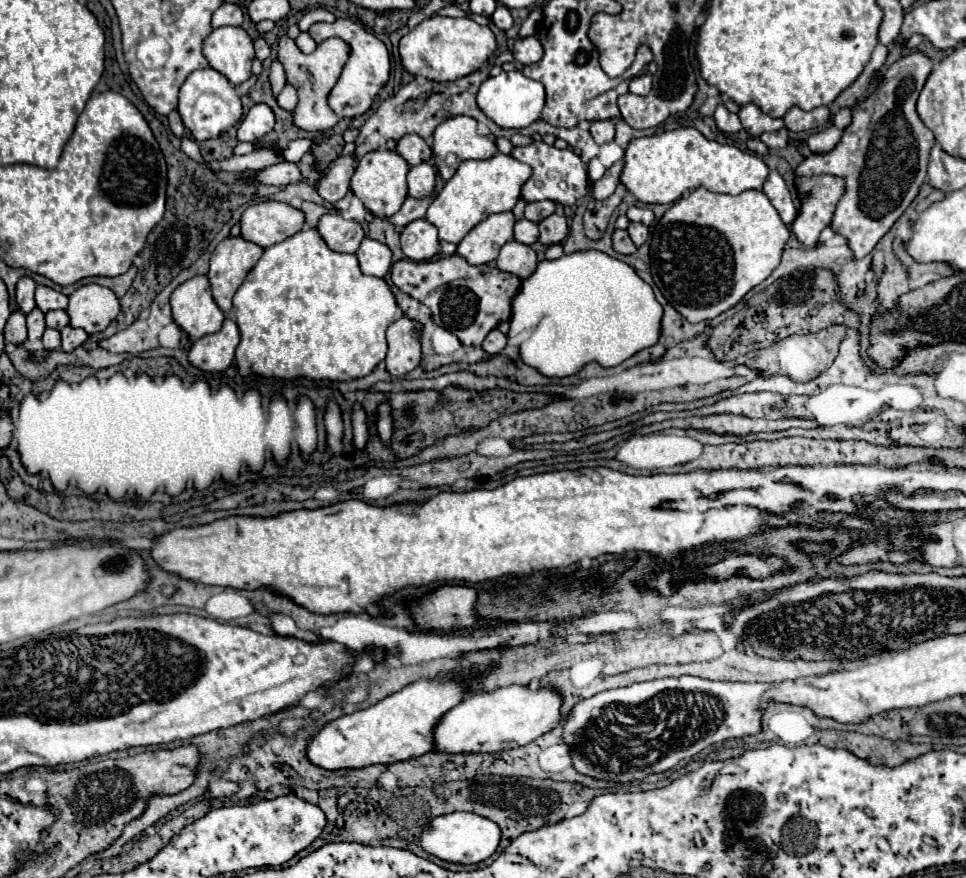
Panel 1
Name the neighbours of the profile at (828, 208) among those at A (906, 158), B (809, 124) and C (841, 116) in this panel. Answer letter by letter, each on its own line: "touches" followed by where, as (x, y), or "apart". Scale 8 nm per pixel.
A: touches (833, 175)
B: apart
C: apart

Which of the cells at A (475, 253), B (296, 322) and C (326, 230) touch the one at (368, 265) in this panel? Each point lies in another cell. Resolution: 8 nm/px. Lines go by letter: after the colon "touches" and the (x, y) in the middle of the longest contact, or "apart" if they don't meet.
A: apart
B: touches (366, 273)
C: touches (359, 245)

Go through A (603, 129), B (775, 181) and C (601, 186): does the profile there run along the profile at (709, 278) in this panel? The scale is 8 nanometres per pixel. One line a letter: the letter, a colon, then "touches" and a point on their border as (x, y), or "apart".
A: apart
B: touches (774, 208)
C: apart

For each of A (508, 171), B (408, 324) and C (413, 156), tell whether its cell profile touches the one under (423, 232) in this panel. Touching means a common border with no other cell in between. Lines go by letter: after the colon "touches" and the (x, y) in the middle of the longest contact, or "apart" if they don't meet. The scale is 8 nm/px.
A: touches (435, 227)
B: apart
C: apart

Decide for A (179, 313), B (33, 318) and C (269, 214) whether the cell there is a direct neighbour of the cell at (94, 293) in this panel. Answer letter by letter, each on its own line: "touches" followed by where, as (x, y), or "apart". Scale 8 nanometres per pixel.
A: apart
B: apart
C: apart

